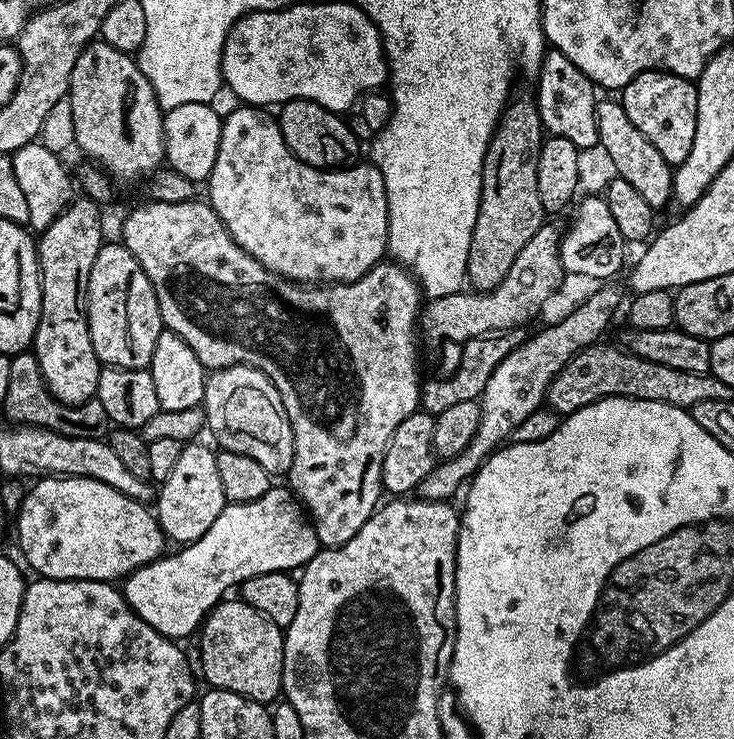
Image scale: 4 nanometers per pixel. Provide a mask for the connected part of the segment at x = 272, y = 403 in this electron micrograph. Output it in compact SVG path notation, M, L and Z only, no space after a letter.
M245 364L215 369L205 379L202 407L207 431L223 451L246 454L270 473L288 473L294 462L292 423L274 382L262 370Z

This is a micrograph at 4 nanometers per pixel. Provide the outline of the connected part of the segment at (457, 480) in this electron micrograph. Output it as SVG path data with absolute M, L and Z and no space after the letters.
M612 286L597 287L600 289L597 292L590 293L565 320L560 320L557 324L542 329L537 336L522 341L517 348L516 345L509 347L508 353L502 358L502 362L498 362L498 366L494 366L494 370L486 382L486 390L478 397L480 402L480 422L470 446L466 446L466 450L462 450L454 458L440 460L439 463L433 466L430 474L426 474L426 478L422 478L422 482L416 487L415 495L419 499L451 501L453 499L451 496L460 487L461 491L471 481L481 464L511 437L512 431L521 425L526 418L530 418L530 414L534 414L542 407L548 394L550 382L554 382L554 378L562 370L562 366L566 366L566 362L570 362L570 358L574 358L574 354L578 354L583 348L589 348L592 344L597 343L603 337L600 335L607 330L608 323L611 322L612 315L615 314L616 307L620 304L619 290L608 287Z

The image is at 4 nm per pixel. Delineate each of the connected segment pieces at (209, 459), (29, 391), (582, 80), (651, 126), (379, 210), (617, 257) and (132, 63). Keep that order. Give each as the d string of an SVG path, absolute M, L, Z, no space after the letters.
M185 443L170 478L162 481L154 496L154 515L160 521L160 529L169 541L177 540L180 546L193 544L202 538L202 534L214 526L214 518L222 514L226 503L222 494L221 475L218 474L216 452L200 443Z
M35 351L18 352L10 359L10 390L6 390L6 398L2 402L4 412L11 423L29 428L49 428L58 434L66 434L70 438L94 438L103 440L109 435L110 421L106 410L102 410L102 402L90 399L85 404L64 404L52 396L51 390L44 385L40 367L36 361Z
M555 50L545 51L544 63L539 65L538 68L539 76L540 81L536 84L534 99L536 109L540 112L540 123L545 133L548 136L567 138L570 142L574 142L576 148L581 150L592 147L595 149L600 143L600 135L598 134L598 122L596 121L598 92L592 81L586 78L586 74L582 74L582 70L578 70L578 66L574 66L574 62L570 62L570 58L566 58L566 54Z
M640 72L622 89L622 103L626 118L630 118L630 122L642 130L650 146L654 146L654 150L658 150L668 164L680 164L686 154L690 154L698 114L698 98L693 81L675 76L673 72Z
M242 106L238 110L234 110L234 114L223 117L222 138L218 142L218 158L214 162L214 170L208 175L206 181L207 203L211 204L212 209L218 214L218 218L222 218L226 230L234 238L234 242L238 242L238 246L242 246L242 250L246 250L246 254L250 254L262 266L266 266L266 270L270 270L274 274L284 276L288 280L295 280L297 284L313 282L348 284L352 280L362 278L362 274L366 274L375 264L379 264L385 259L388 251L388 203L382 174L371 162L357 162L339 170L315 168L302 162L286 146L277 117L275 115L267 116L264 112L267 111L260 106Z
M603 195L588 196L575 205L576 221L569 226L560 238L560 257L565 273L571 276L589 276L596 282L608 282L612 275L624 264L626 241L614 223L610 206Z
M99 38L87 44L82 54L78 54L78 62L74 62L74 74L70 74L66 99L72 111L75 147L80 147L92 159L89 161L95 162L109 176L117 181L143 181L165 163L164 112L146 74L142 74L139 63L129 53L114 50L114 46Z

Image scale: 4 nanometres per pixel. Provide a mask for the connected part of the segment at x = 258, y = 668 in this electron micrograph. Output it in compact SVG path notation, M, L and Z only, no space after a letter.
M232 599L221 600L205 616L204 623L199 629L199 675L202 680L204 675L208 688L230 690L234 694L242 694L246 698L257 700L259 704L271 705L282 692L284 632L277 624L270 622L270 618L258 614L254 606L245 604L243 599Z

